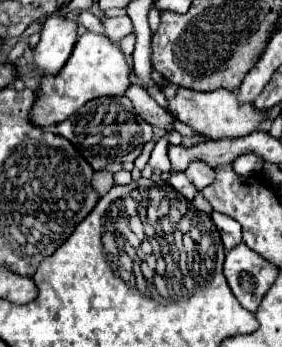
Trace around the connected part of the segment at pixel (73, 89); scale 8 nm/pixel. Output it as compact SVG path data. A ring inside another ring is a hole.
M88 31L78 39L70 59L54 77L42 75L40 95L34 101L32 111L28 115L30 123L34 123L36 127L58 125L64 119L68 119L74 111L78 111L84 103L88 103L96 97L124 95L126 87L130 85L128 75L130 75L130 67L124 59L124 53L120 51L120 47L116 43L112 43L108 37Z

